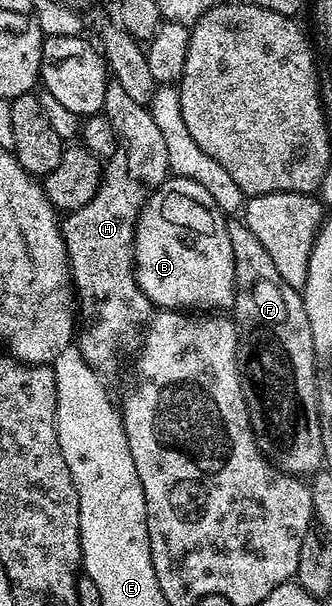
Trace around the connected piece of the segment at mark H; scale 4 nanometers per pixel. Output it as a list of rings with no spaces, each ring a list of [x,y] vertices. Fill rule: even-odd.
[[[109,78],[106,85],[102,113],[113,126],[116,148],[103,164],[103,175],[96,196],[77,211],[67,212],[62,219],[62,230],[68,254],[68,270],[78,300],[78,346],[84,360],[101,376],[109,377],[120,367],[120,350],[124,342],[147,324],[154,311],[154,305],[136,283],[136,222],[146,201],[169,178],[170,170],[166,140],[162,138],[151,110],[145,104],[126,97],[126,89],[122,89],[122,85],[118,85],[114,78]]]

